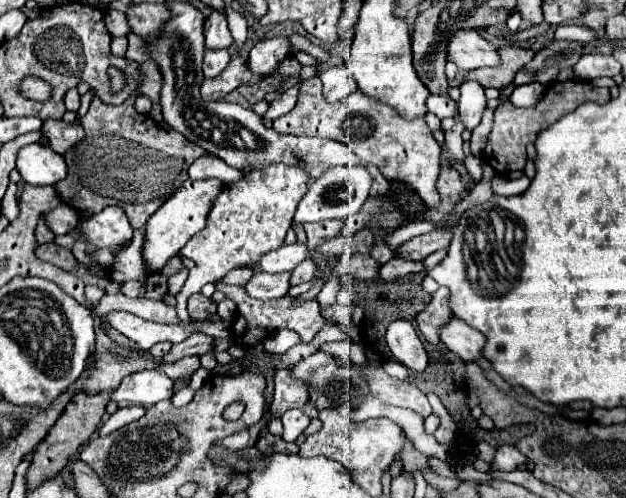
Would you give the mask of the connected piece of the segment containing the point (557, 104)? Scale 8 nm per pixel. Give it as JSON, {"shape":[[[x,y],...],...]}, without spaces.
{"shape":[[[571,79],[571,81],[563,81],[563,83],[557,81],[557,83],[549,85],[545,95],[541,97],[541,101],[537,105],[533,105],[533,107],[527,107],[527,109],[511,105],[511,101],[505,95],[501,95],[499,99],[501,99],[501,103],[495,109],[495,119],[493,119],[489,139],[487,139],[487,147],[483,151],[483,159],[497,173],[505,175],[505,171],[509,173],[509,171],[517,171],[517,169],[525,167],[525,159],[527,159],[525,147],[527,147],[527,143],[535,141],[535,137],[539,135],[541,129],[547,129],[559,117],[575,111],[581,103],[587,103],[587,101],[593,101],[593,103],[599,103],[599,105],[607,103],[609,101],[609,89],[595,87],[591,81],[575,81],[575,79]]]}

